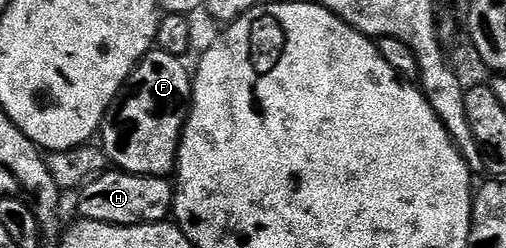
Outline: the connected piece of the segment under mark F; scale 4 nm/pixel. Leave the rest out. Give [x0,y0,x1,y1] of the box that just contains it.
[98,48,193,178]

